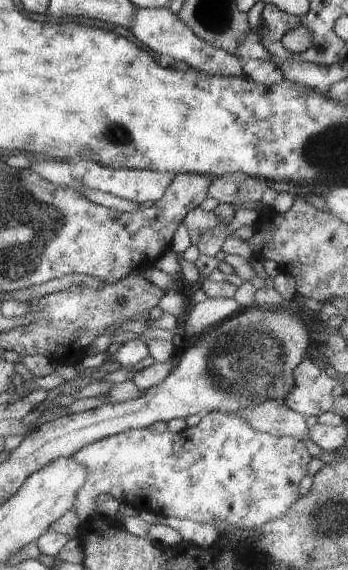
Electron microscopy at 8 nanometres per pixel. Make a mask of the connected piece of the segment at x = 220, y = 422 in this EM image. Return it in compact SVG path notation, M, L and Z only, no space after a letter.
M209 411L195 426L185 427L177 434L168 431L152 434L147 428L125 430L83 446L71 458L87 470L87 478L73 500L80 523L96 516L96 498L99 494L107 494L137 512L150 510L160 516L193 520L212 527L214 520L223 520L231 531L232 528L257 528L269 520L281 518L297 500L297 486L307 474L311 456L303 442L296 438L257 432L243 418Z

